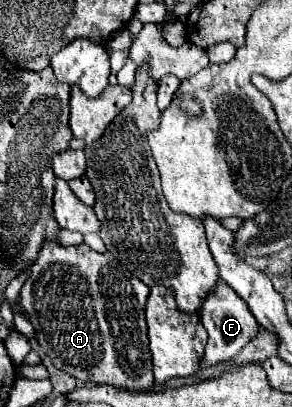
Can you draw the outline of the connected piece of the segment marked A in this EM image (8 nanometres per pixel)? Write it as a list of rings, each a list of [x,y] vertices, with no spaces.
[[[45,241],[37,261],[31,265],[31,275],[21,289],[21,307],[35,327],[39,347],[51,363],[65,373],[81,373],[85,383],[103,383],[127,391],[147,391],[153,387],[153,365],[149,355],[145,303],[149,287],[129,273],[109,253],[97,253],[89,245],[57,245]]]

